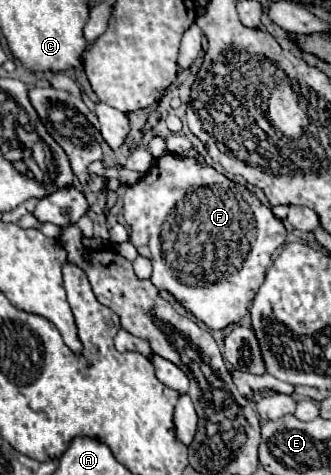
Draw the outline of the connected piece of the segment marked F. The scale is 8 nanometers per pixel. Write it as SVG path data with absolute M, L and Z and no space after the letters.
M163 153L157 157L157 163L155 167L151 167L137 183L133 185L127 185L125 187L125 195L123 195L123 217L127 221L127 225L131 227L131 243L137 247L139 255L145 255L147 259L151 259L153 263L153 275L151 275L151 283L157 287L157 289L165 289L169 291L187 311L191 311L199 321L203 321L209 329L225 329L233 323L237 323L247 311L249 311L249 305L253 301L253 297L257 295L261 283L265 281L265 271L267 271L267 265L273 261L273 253L285 243L285 235L287 235L287 229L283 225L281 219L277 219L269 207L265 207L257 195L253 191L249 191L247 187L227 179L223 173L219 173L215 167L207 165L207 163L199 163L197 159L193 157L183 157L183 155L175 155L175 153Z

